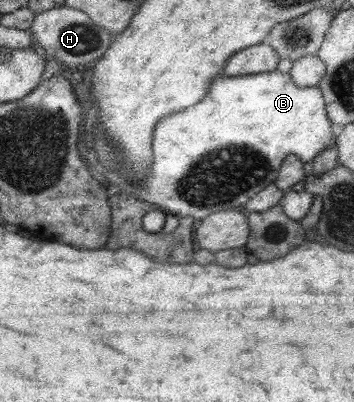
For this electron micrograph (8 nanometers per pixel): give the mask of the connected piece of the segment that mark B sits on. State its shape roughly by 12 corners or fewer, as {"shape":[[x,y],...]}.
{"shape":[[218,74],[156,123],[134,186],[203,220],[337,129],[318,87]]}

